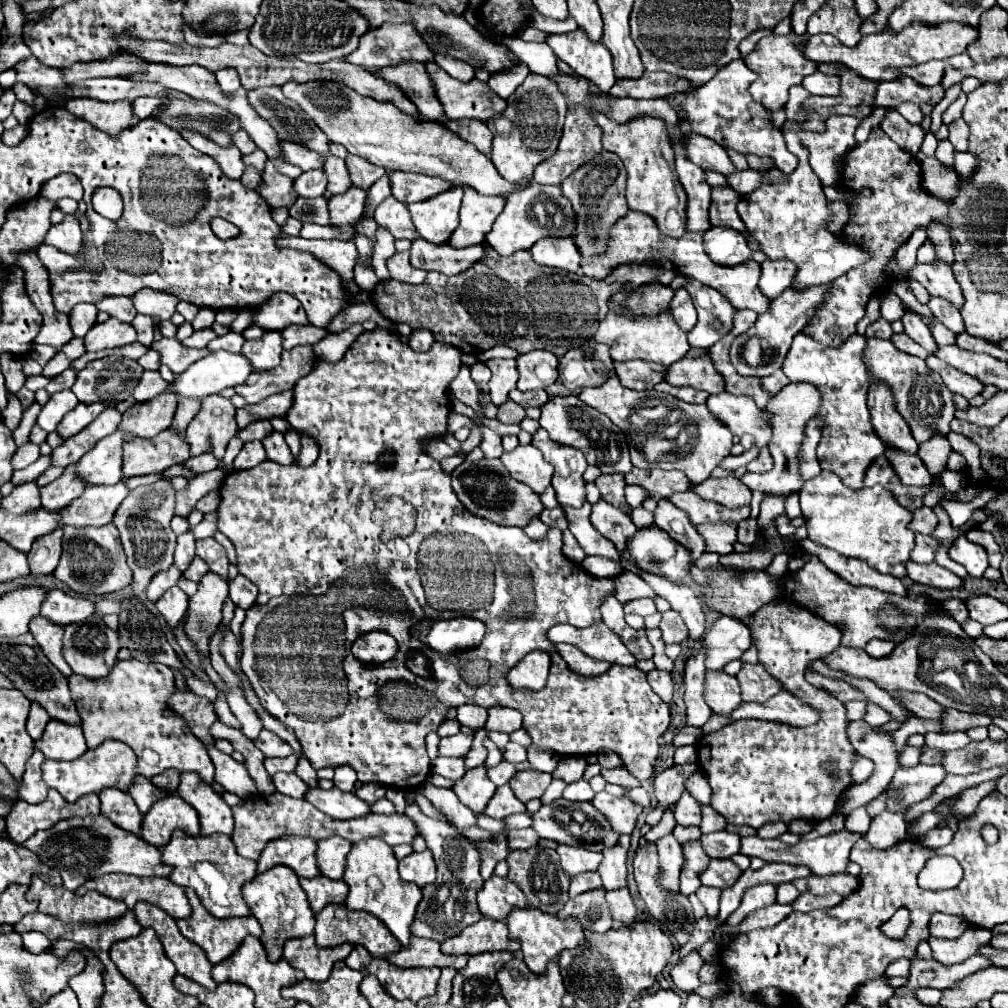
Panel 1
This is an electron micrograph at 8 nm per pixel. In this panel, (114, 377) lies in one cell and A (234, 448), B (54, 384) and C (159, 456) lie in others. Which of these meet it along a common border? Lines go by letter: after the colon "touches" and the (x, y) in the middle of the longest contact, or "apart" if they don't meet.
A: apart
B: touches (74, 380)
C: apart

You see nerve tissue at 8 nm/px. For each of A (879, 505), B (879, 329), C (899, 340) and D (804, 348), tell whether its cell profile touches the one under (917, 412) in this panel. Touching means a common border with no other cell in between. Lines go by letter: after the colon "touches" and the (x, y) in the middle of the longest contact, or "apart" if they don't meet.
A: apart
B: touches (878, 337)
C: touches (903, 351)
D: touches (862, 356)

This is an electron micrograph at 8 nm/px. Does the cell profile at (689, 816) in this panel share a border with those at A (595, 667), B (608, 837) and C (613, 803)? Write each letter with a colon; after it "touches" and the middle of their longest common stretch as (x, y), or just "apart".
A: apart
B: apart
C: apart

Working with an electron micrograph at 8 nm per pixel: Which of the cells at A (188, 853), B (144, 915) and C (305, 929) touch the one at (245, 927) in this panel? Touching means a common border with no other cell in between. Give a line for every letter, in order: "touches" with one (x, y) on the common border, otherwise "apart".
A: touches (208, 910)
B: touches (193, 942)
C: touches (258, 922)

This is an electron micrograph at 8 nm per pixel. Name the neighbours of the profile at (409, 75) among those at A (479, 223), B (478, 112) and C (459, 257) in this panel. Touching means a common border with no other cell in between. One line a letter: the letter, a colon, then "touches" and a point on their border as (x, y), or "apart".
A: apart
B: touches (435, 91)
C: apart

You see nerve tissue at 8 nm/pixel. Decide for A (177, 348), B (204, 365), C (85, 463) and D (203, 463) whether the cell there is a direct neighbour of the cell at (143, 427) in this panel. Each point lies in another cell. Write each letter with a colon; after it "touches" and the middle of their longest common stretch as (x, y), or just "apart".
A: apart
B: touches (171, 393)
C: touches (122, 431)
D: apart

